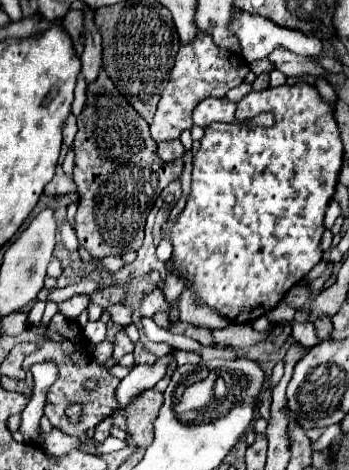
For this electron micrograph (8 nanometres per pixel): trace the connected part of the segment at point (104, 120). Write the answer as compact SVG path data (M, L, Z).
M101 68L97 80L87 86L85 94L87 102L77 116L79 130L73 144L73 180L81 198L75 232L81 246L99 260L141 248L145 220L155 200L169 182L181 178L185 162L183 158L173 162L161 162L157 158L157 144L151 140L149 124L117 92L105 68Z

